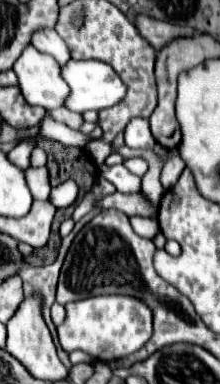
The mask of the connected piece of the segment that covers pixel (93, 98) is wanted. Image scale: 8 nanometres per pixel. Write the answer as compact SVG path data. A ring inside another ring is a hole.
M71 59L61 67L61 75L71 89L65 99L65 107L77 113L111 107L119 103L127 91L119 75L103 61Z

